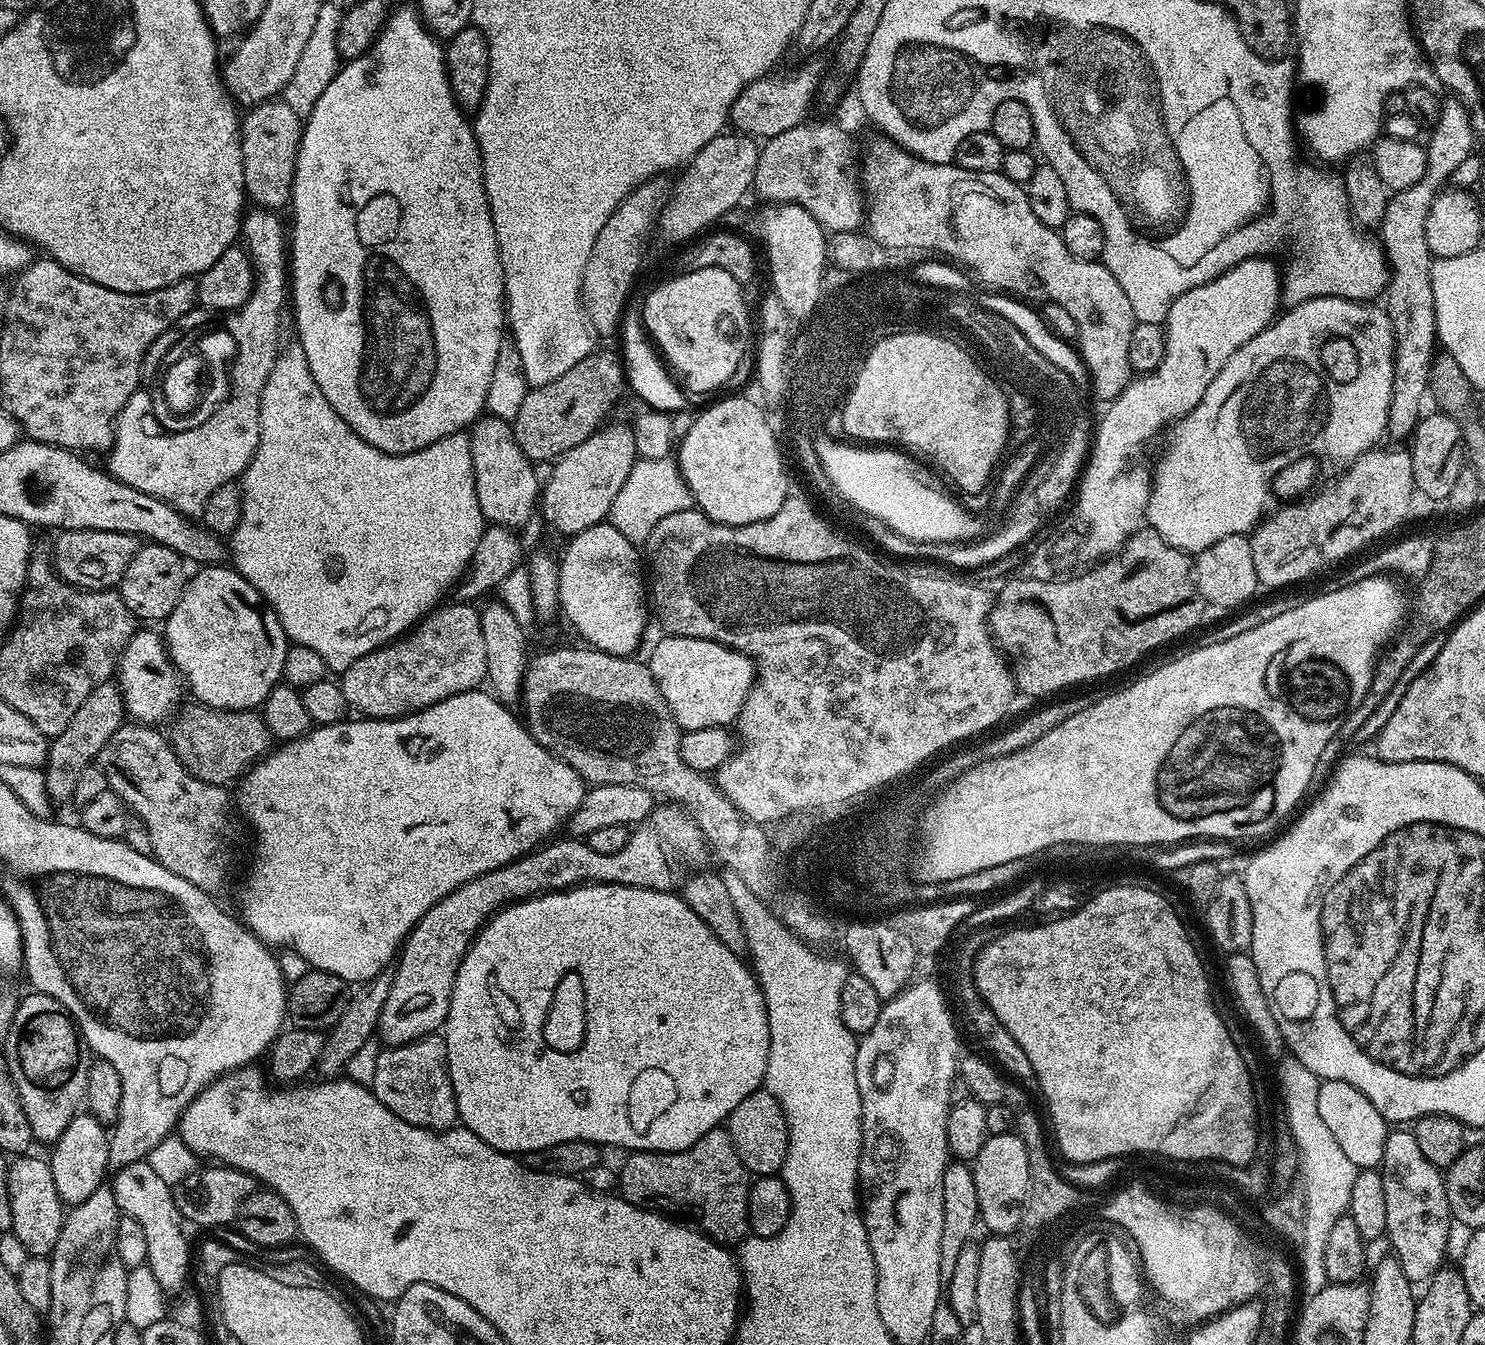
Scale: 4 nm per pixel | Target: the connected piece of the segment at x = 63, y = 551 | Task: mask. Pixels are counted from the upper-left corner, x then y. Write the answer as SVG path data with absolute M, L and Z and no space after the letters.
M61 531L56 540L54 563L60 579L76 588L115 589L120 583L130 558L142 546L141 541L130 534L121 532L65 532Z

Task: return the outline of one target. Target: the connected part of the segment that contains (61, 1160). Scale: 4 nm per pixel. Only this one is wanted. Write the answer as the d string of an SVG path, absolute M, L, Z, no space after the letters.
M78 1114L62 1130L62 1138L58 1138L55 1144L51 1145L50 1174L54 1174L54 1187L65 1205L75 1206L93 1199L100 1188L100 1183L109 1175L108 1165L108 1141L110 1132L101 1121L91 1114Z

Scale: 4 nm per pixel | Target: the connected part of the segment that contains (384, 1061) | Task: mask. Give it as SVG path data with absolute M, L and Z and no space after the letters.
M433 1034L409 1044L381 1047L370 1087L391 1112L414 1126L445 1132L457 1123L454 1086L448 1073L443 1035Z

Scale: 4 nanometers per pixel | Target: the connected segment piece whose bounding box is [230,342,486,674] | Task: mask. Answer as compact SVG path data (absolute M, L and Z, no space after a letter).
M298 342L283 345L280 357L270 370L270 378L266 378L260 407L260 441L254 458L244 471L242 491L242 514L238 526L230 533L231 567L240 572L242 578L246 578L246 582L258 590L258 594L262 594L262 598L274 610L278 622L282 622L282 630L289 641L316 650L322 656L327 671L332 674L343 674L351 664L358 662L358 658L405 635L417 621L429 615L445 599L444 591L448 587L449 591L468 571L474 546L478 546L478 538L482 538L486 527L484 515L478 506L478 494L474 490L474 462L470 454L470 442L464 432L455 432L422 450L401 456L386 454L370 446L370 442L362 442L362 438L358 438L358 434L354 434L354 430L350 430L350 426L338 418L334 406L326 402L326 394L318 390L318 382L314 382L314 374L310 374L310 362L306 362L306 354Z

